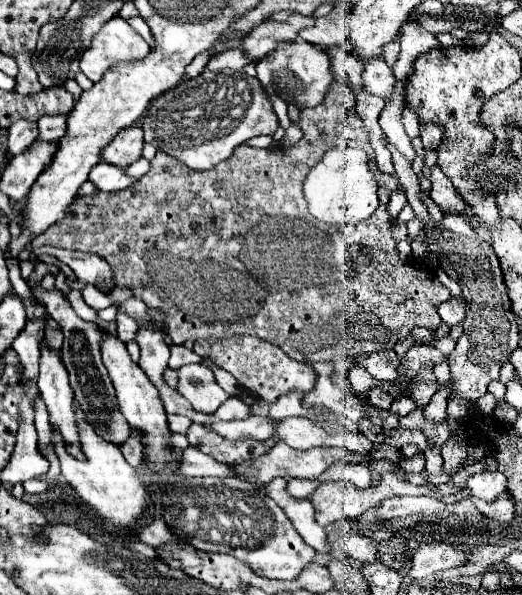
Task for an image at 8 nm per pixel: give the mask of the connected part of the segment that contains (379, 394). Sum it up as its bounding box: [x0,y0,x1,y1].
[368,387,392,409]

